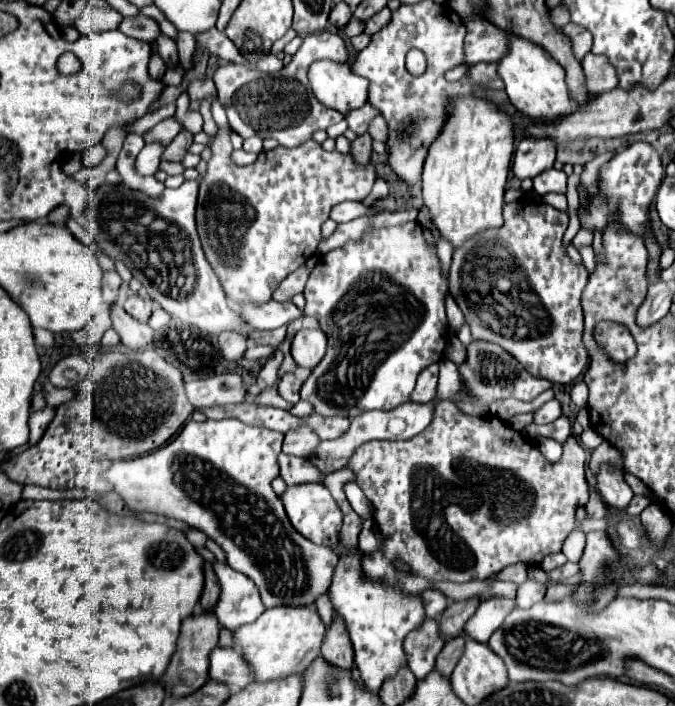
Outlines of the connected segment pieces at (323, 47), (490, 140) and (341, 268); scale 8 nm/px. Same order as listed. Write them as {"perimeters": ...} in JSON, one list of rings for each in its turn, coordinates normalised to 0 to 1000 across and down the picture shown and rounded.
{"perimeters":[[[[487,45],[461,48],[461,51],[449,54],[449,62],[446,62],[443,74],[434,79],[434,85],[407,105],[378,102],[378,99],[369,99],[369,96],[357,93],[357,91],[342,91],[342,88],[333,91],[333,122],[327,122],[327,147],[336,156],[336,167],[339,167],[342,181],[357,195],[372,195],[372,193],[407,195],[416,207],[437,210],[437,207],[455,201],[467,184],[484,184],[490,176],[505,173],[508,170],[505,159],[479,150],[461,133],[461,122],[455,116],[455,96],[461,93],[461,88],[467,88],[473,82],[514,82],[514,68],[511,68],[508,54],[502,48],[487,48]]],[[[710,139],[674,142],[674,156],[650,198],[639,204],[627,235],[627,286],[641,320],[671,351],[686,348],[719,326],[745,320],[757,218],[760,178],[745,156]]],[[[606,314],[573,326],[550,326],[538,343],[517,343],[476,363],[452,405],[452,445],[467,448],[484,470],[487,493],[446,547],[446,564],[476,589],[526,592],[544,581],[582,581],[606,567],[627,521],[656,507],[662,490],[659,448],[662,397],[653,391],[650,365],[627,340],[624,320]]]]}

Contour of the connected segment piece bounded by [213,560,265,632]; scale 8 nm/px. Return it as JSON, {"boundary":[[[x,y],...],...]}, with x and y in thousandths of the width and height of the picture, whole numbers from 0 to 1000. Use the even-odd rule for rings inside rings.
{"boundary":[[[316,796],[316,807],[327,827],[327,844],[319,858],[319,870],[327,887],[342,895],[360,887],[366,878],[381,878],[393,858],[384,847],[381,830],[363,813],[348,810],[336,796]]]}

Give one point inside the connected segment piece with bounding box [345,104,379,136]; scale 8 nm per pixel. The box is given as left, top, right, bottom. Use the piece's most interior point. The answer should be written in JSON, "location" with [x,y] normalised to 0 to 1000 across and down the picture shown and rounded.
{"location":[529,169]}

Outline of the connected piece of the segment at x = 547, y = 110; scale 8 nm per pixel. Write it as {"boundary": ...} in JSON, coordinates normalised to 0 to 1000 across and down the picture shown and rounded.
{"boundary":[[[754,48],[754,74],[736,88],[736,105],[748,116],[748,130],[757,147],[784,167],[825,167],[846,156],[846,139],[837,119],[837,99],[793,59]]]}

